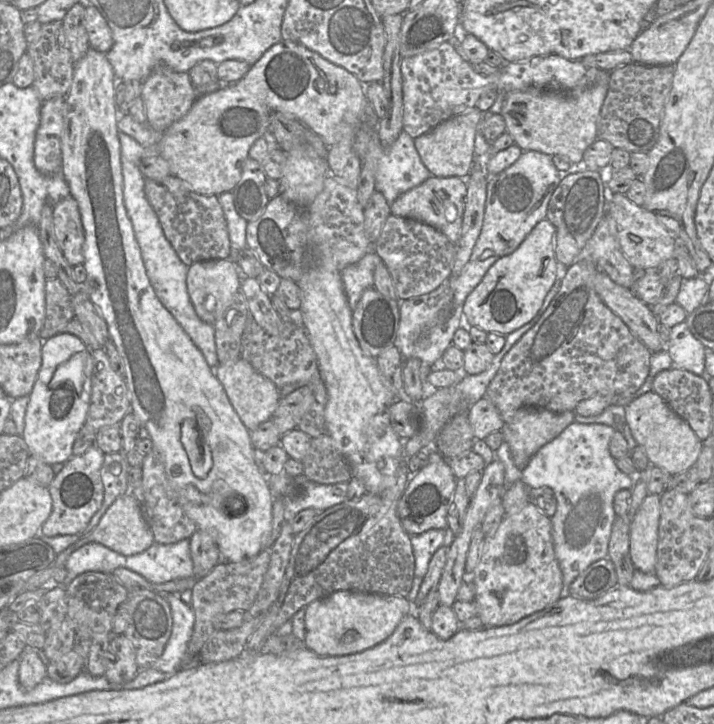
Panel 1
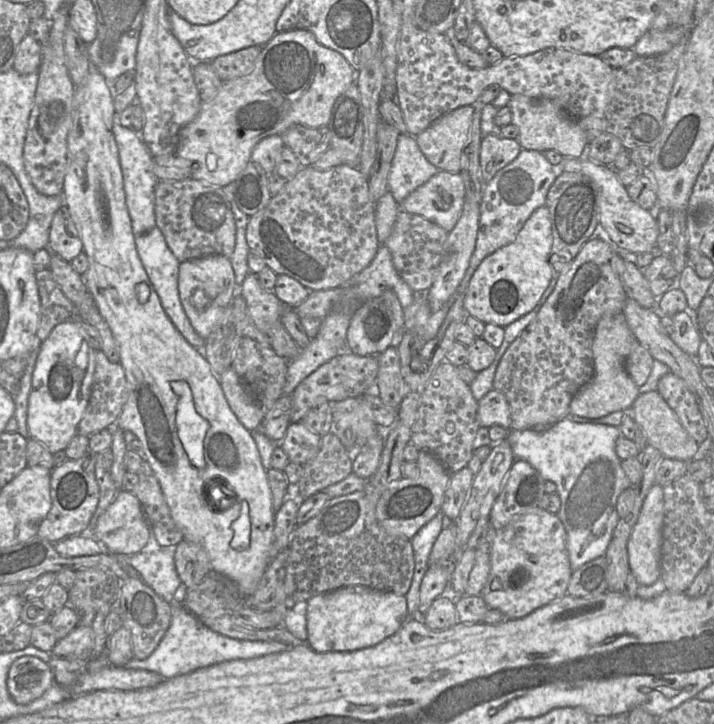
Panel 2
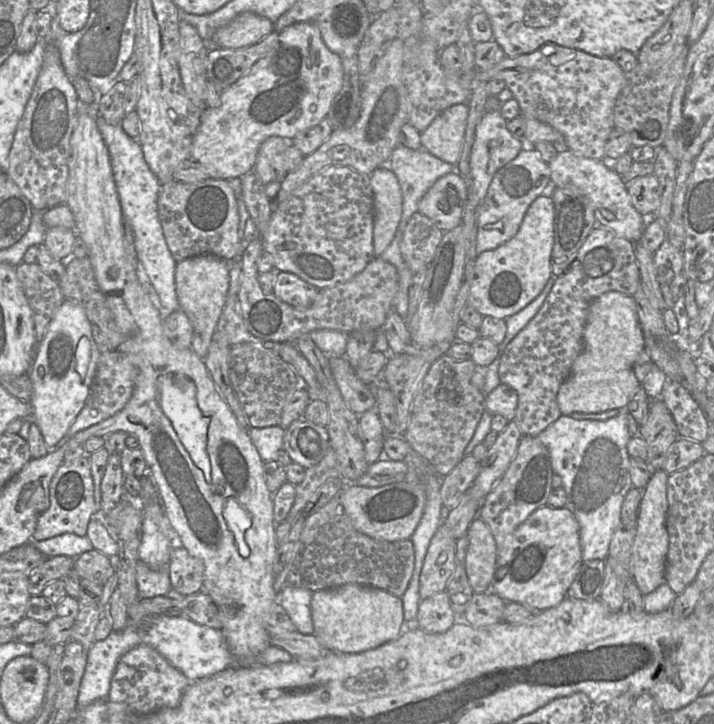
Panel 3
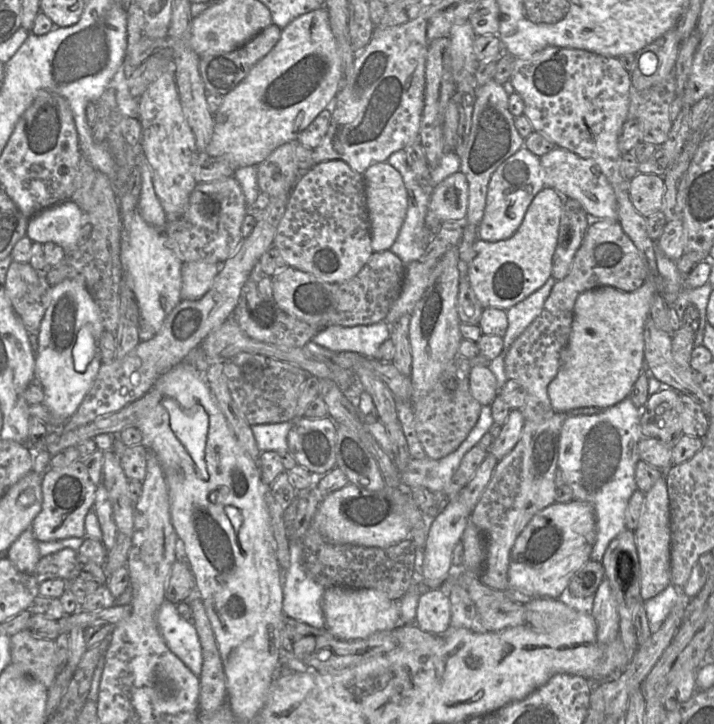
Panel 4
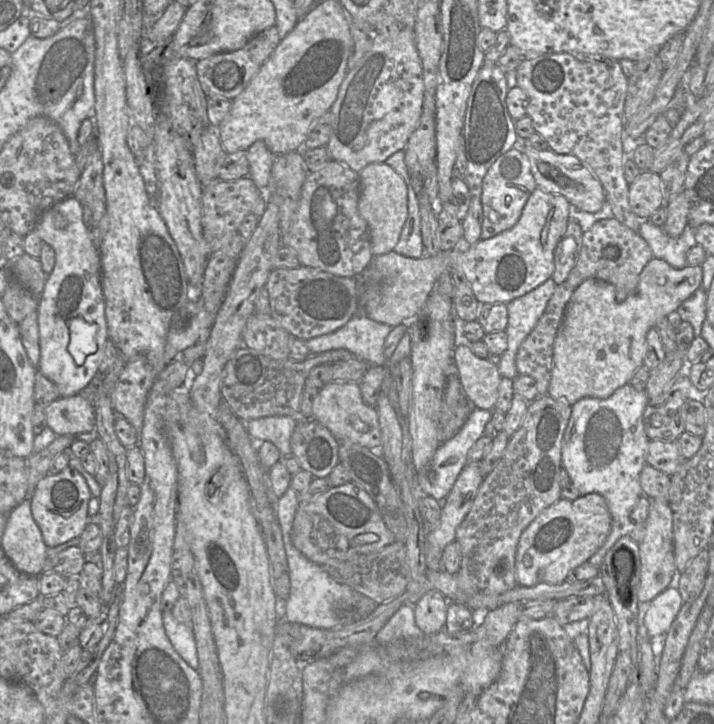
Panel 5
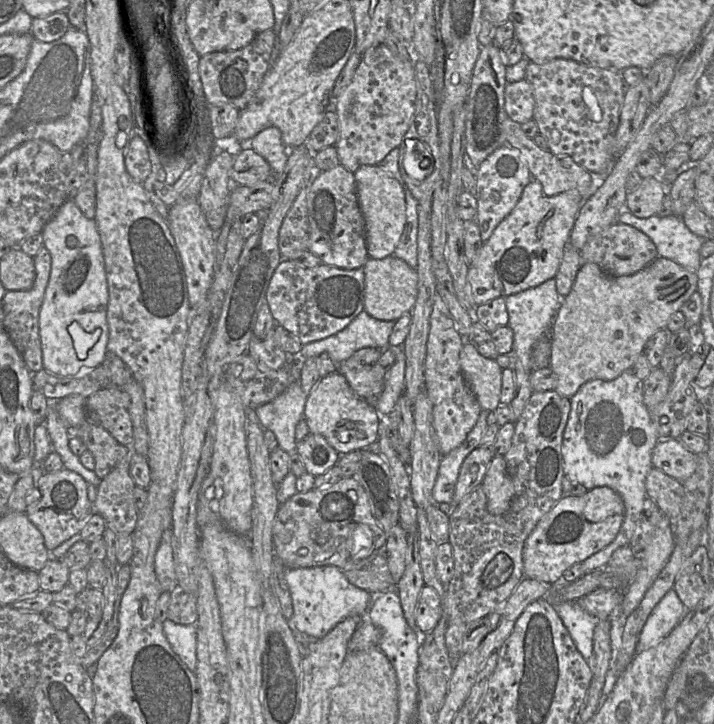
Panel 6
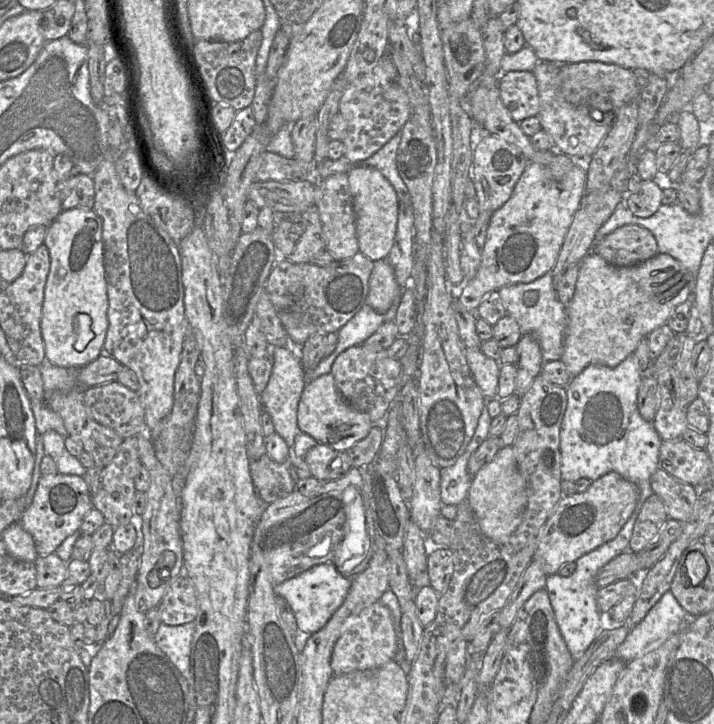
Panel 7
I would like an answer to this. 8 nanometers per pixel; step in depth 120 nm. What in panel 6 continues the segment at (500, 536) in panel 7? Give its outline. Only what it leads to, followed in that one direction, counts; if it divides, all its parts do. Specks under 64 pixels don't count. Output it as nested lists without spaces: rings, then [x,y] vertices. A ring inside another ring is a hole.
[[[498,455],[492,458],[481,487],[487,498],[489,513],[501,515],[510,509],[515,489],[504,456]]]

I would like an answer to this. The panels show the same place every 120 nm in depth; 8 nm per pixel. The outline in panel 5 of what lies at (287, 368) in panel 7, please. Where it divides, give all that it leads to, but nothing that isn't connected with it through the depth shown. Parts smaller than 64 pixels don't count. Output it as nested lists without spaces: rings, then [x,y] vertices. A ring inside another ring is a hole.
[[[269,416],[250,420],[246,428],[256,443],[269,441],[280,451],[280,455],[291,453],[290,438],[302,417],[299,416]]]

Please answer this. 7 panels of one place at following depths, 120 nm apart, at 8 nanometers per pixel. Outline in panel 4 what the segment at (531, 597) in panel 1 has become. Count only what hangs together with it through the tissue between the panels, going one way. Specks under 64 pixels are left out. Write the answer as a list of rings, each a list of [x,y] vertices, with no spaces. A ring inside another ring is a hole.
[[[584,501],[555,502],[528,522],[510,552],[509,588],[532,598],[565,597],[572,577],[590,560],[596,540],[596,516],[593,506]]]

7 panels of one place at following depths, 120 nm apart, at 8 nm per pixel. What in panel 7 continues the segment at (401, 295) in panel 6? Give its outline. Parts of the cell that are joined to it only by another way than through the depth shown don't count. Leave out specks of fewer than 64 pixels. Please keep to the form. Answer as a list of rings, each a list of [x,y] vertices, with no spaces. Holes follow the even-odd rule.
[[[386,260],[374,261],[366,304],[379,313],[385,313],[400,299],[402,292],[393,267]]]

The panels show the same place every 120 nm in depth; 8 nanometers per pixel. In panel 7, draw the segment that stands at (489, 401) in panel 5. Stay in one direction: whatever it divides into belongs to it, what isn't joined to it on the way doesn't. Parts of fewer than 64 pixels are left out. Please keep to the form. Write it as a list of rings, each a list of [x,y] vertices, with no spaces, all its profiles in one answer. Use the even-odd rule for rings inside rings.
[[[466,348],[466,360],[484,398],[496,398],[501,364],[473,348]]]

